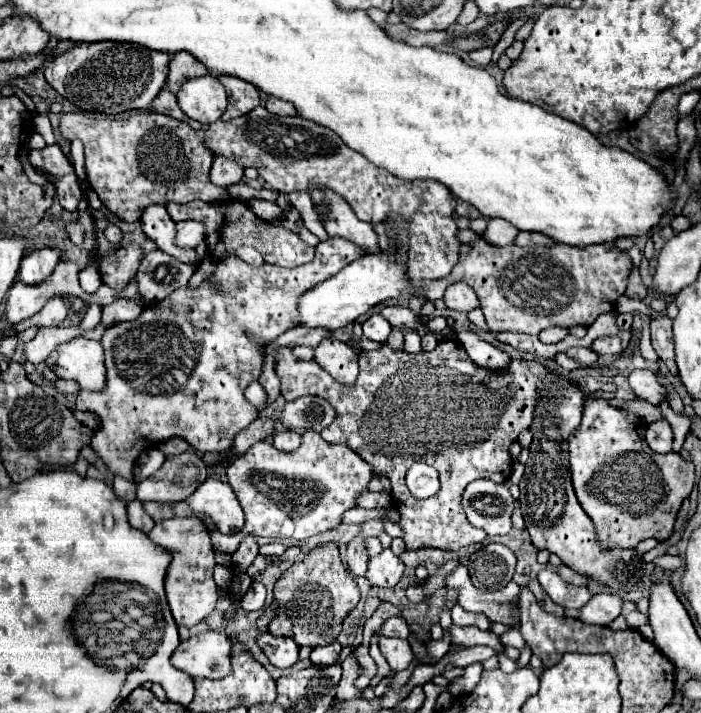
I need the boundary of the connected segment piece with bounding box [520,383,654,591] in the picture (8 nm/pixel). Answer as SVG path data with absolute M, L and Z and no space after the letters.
M564 383L560 387L560 395L560 399L552 395L542 397L534 411L534 421L530 427L534 439L530 445L524 477L520 481L520 509L524 513L526 529L538 549L556 553L566 567L578 571L588 579L600 581L610 589L630 591L642 579L648 579L654 569L650 563L644 563L642 555L638 555L636 549L602 549L602 545L598 543L594 525L574 495L568 469L568 437L580 423L584 393L576 385Z

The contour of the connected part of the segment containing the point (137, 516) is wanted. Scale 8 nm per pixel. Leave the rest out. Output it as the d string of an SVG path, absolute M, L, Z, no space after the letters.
M130 501L126 509L128 509L128 523L142 533L150 533L150 529L154 527L154 521L148 517L142 503L140 501Z

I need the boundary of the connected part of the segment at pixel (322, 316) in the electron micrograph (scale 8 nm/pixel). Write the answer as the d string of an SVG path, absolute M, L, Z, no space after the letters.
M382 251L380 255L364 255L354 263L346 265L334 277L314 285L300 297L300 323L306 327L320 327L320 329L340 329L360 315L364 315L370 307L386 301L386 299L410 299L414 293L410 289L410 281L406 271L396 263L390 261L388 255Z

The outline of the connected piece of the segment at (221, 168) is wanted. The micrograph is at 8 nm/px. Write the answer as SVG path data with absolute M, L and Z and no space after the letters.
M214 157L214 165L210 171L210 179L214 185L230 187L238 183L242 175L244 175L244 167L238 165L236 161L230 161L228 157Z

